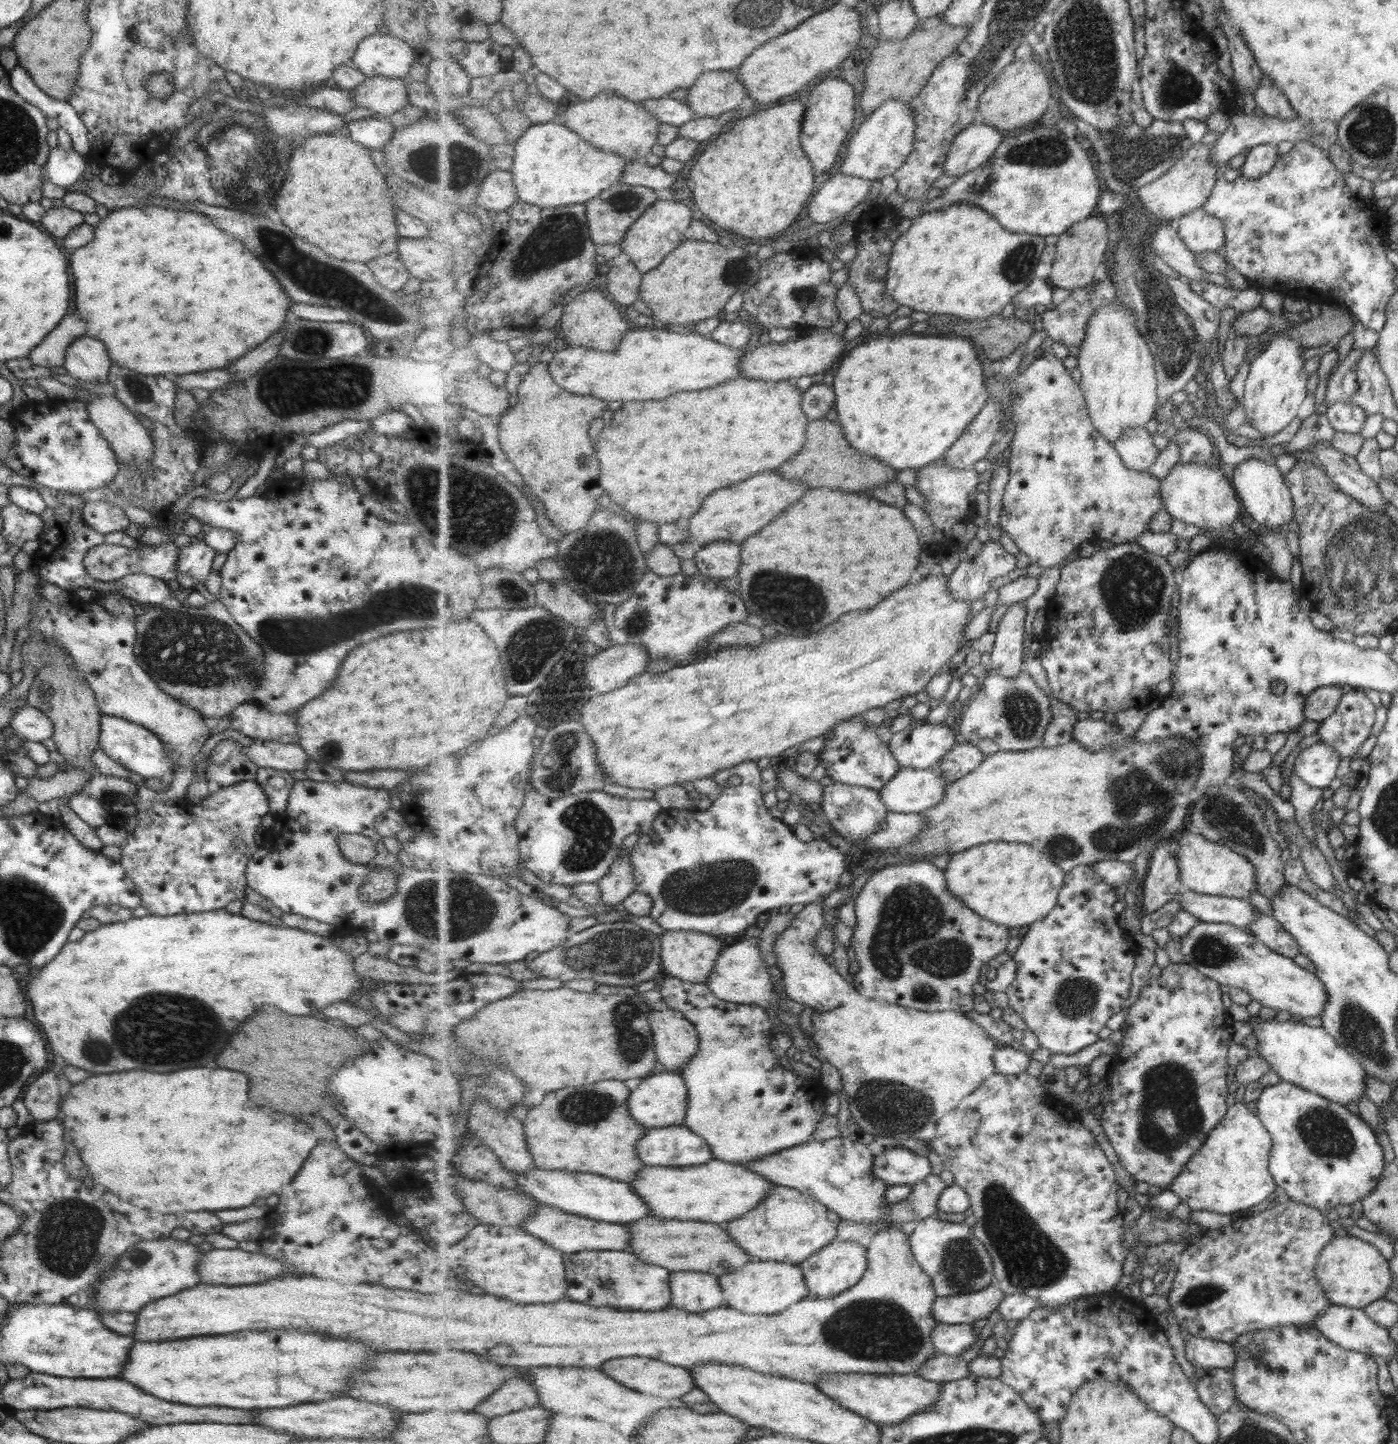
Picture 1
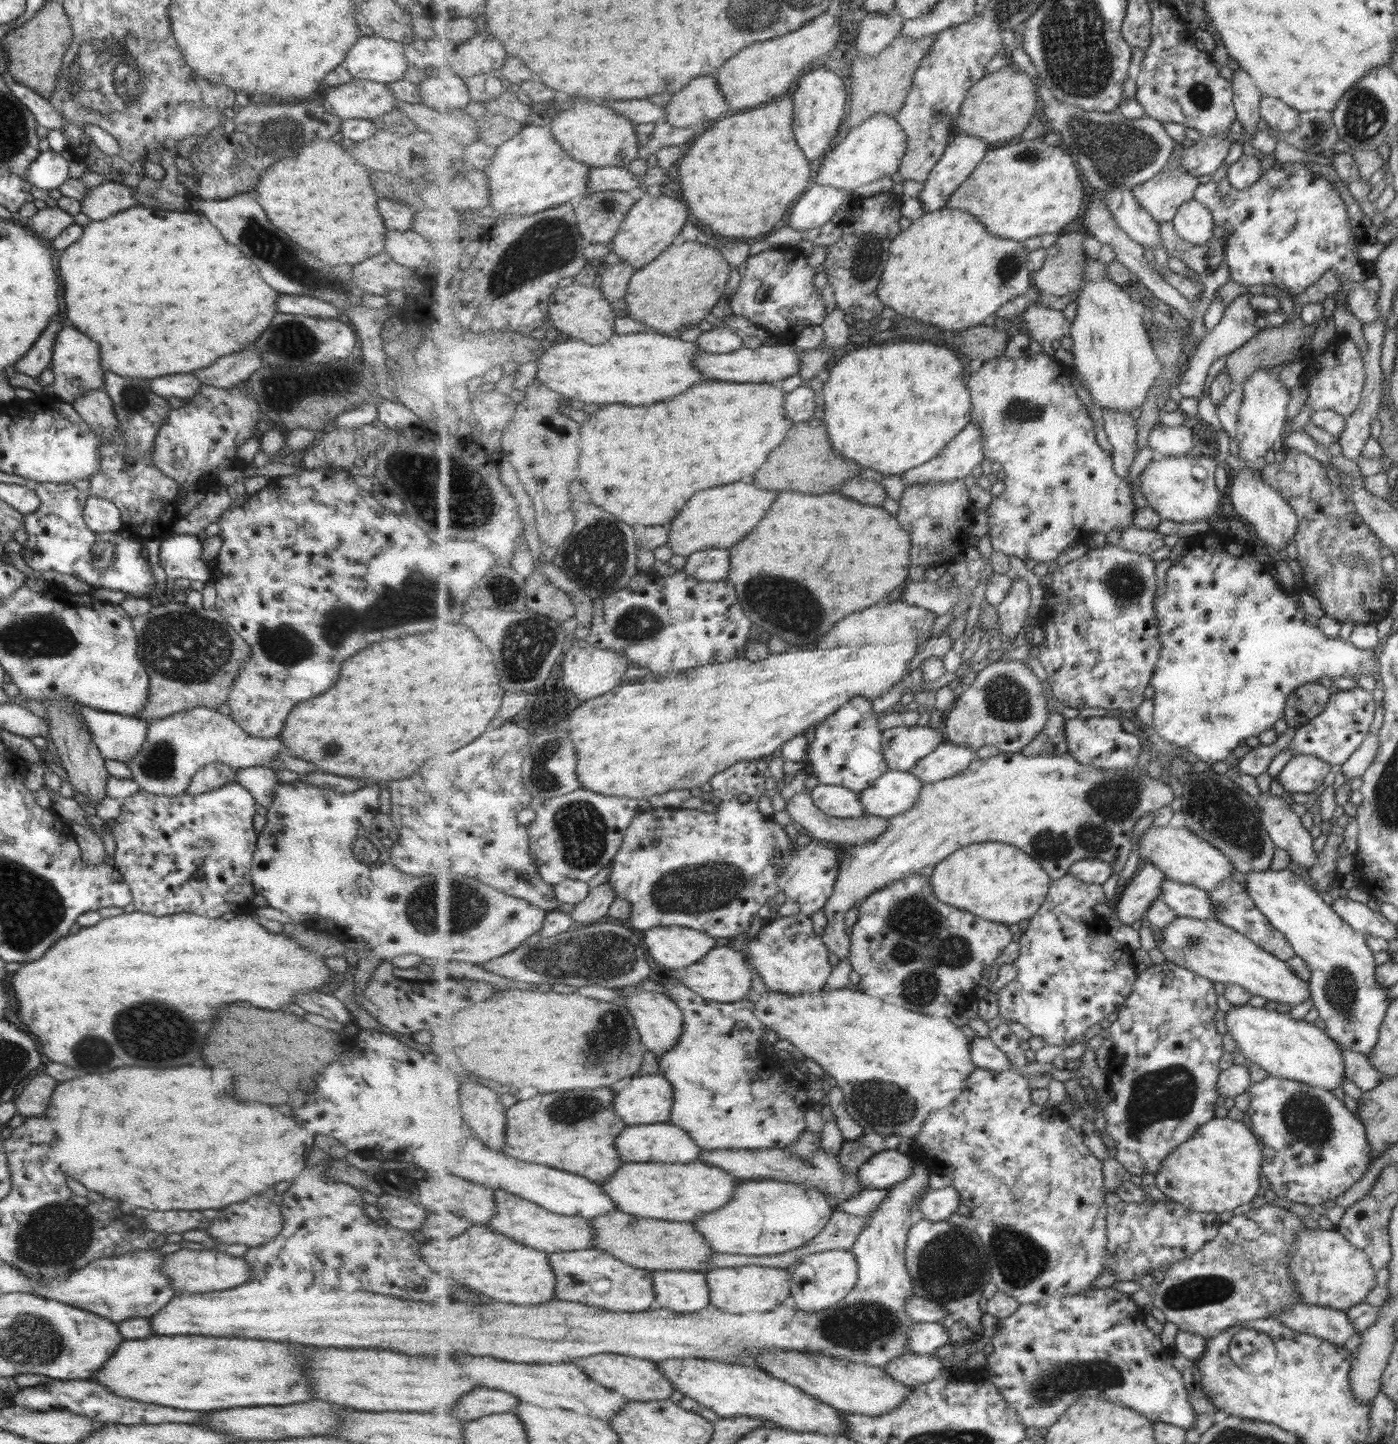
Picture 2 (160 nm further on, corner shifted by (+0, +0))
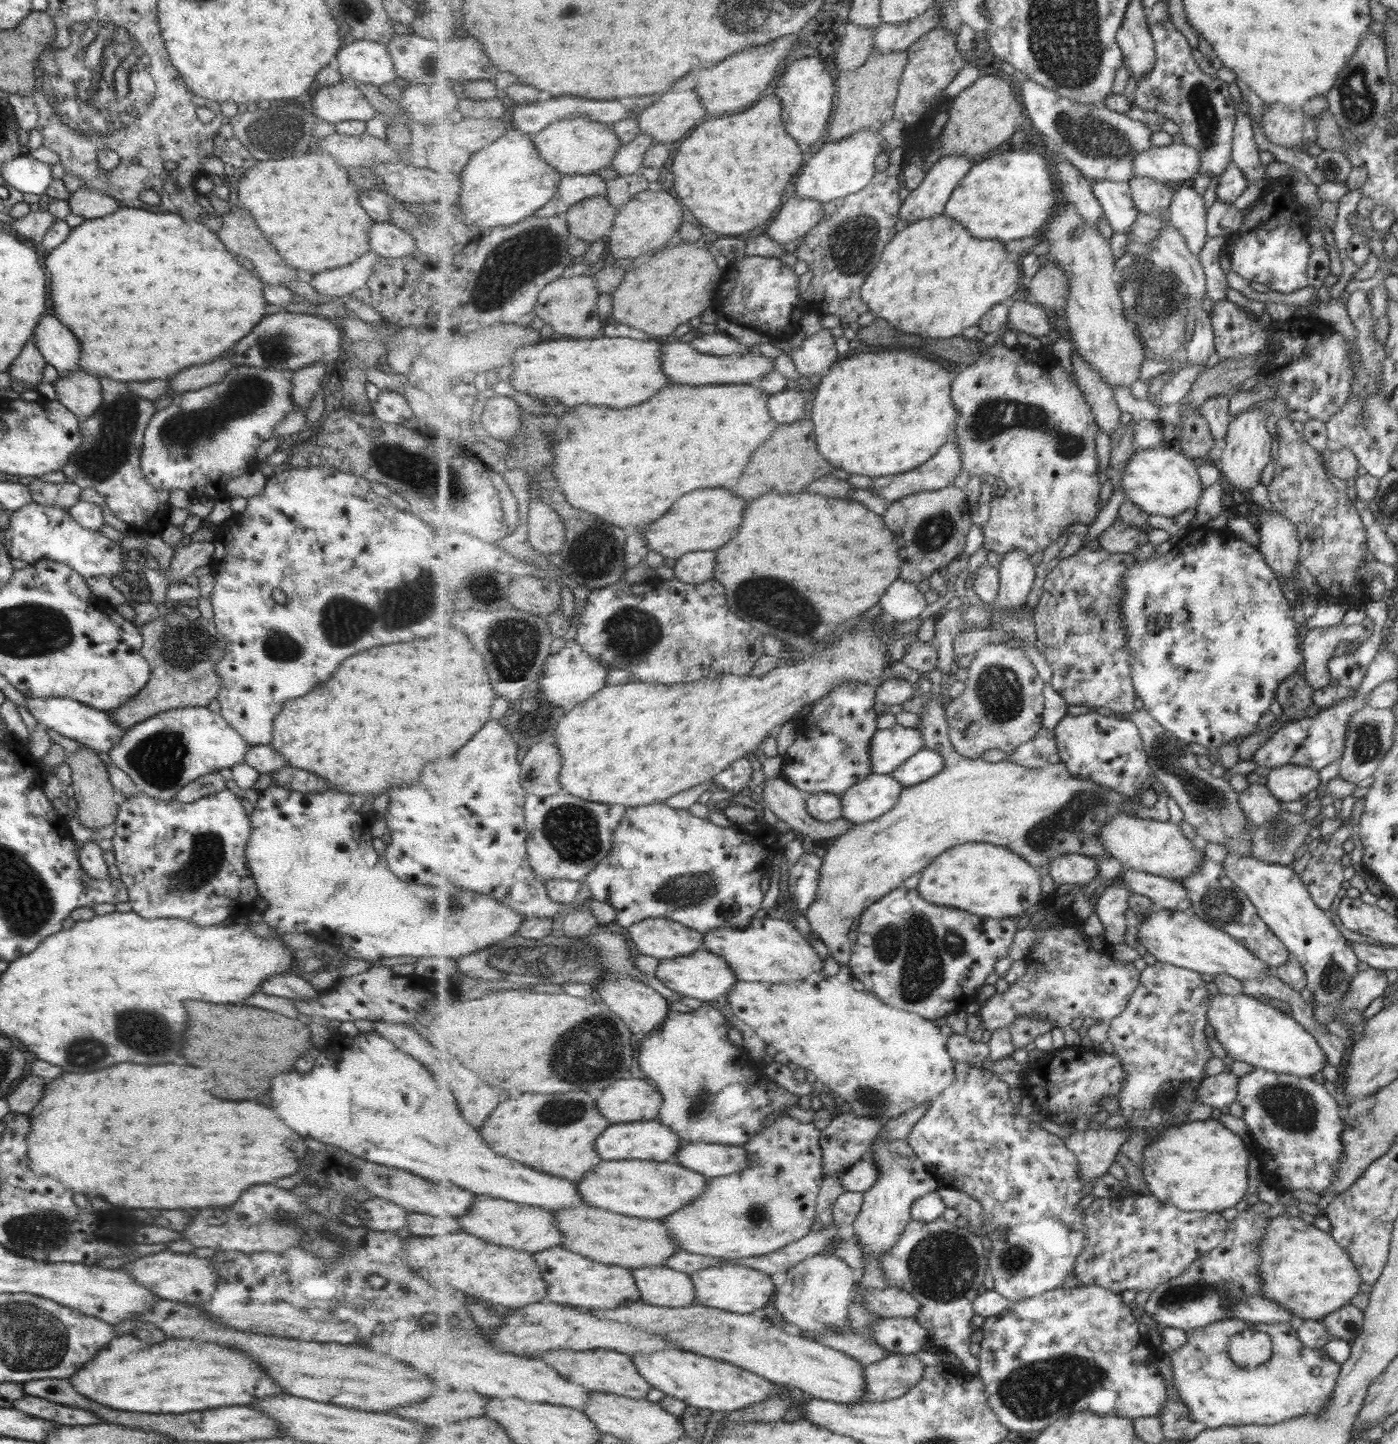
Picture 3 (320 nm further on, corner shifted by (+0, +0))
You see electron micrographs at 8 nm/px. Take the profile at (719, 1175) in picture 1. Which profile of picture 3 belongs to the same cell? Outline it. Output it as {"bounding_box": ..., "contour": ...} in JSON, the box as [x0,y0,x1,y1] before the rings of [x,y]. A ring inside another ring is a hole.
{"bounding_box":[577,1160,710,1220],"contour":[[[603,1160],[577,1183],[584,1202],[589,1206],[637,1218],[663,1220],[699,1198],[707,1190],[709,1179],[710,1177],[685,1168],[675,1160]]]}

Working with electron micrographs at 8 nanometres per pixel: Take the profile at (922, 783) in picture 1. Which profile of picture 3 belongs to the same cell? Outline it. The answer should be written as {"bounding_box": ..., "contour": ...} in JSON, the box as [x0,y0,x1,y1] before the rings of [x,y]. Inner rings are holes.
{"bounding_box":[841,774,904,824],"contour":[[[870,774],[841,794],[842,817],[856,824],[875,821],[896,806],[904,788],[892,774]]]}

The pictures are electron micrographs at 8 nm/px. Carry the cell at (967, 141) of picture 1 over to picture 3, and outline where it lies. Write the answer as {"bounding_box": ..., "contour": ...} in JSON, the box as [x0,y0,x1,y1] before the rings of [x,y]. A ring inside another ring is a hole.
{"bounding_box":[900,154,972,225],"contour":[[[967,154],[940,158],[927,172],[919,188],[911,191],[901,207],[900,220],[909,225],[944,214],[953,191],[972,169]]]}

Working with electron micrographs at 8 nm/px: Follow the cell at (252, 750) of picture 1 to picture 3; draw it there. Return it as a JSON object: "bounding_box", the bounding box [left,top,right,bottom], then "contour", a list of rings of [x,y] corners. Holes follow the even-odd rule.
{"bounding_box":[106,707,248,801],"contour":[[[181,707],[161,711],[129,727],[106,753],[111,764],[133,781],[137,793],[169,801],[188,782],[243,763],[248,746],[219,713],[207,707]]]}

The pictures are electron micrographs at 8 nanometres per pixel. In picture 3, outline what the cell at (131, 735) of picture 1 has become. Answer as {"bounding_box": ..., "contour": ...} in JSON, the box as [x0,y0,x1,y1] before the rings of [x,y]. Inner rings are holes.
{"bounding_box":[25,696,125,752],"contour":[[[25,696],[25,707],[27,712],[35,719],[36,724],[49,730],[55,730],[57,734],[71,738],[75,742],[91,748],[94,751],[107,752],[117,739],[122,737],[125,730],[121,730],[107,716],[106,711],[95,710],[85,706],[72,698],[33,698]]]}

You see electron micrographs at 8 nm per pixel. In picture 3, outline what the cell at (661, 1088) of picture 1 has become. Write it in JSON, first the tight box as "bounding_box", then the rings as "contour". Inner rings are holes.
{"bounding_box":[597,1078,664,1124],"contour":[[[628,1078],[613,1082],[613,1086],[602,1090],[603,1096],[597,1099],[599,1111],[605,1114],[611,1124],[624,1122],[639,1122],[639,1120],[658,1120],[664,1101],[663,1095],[654,1084],[651,1086],[648,1079]]]}

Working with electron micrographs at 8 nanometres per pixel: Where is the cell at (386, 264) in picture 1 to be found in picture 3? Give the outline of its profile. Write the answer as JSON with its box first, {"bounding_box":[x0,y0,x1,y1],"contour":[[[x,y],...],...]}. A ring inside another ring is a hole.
{"bounding_box":[307,250,378,301],"contour":[[[369,250],[347,266],[315,274],[307,283],[317,294],[332,296],[339,301],[346,299],[351,291],[361,288],[368,281],[367,277],[378,258]]]}

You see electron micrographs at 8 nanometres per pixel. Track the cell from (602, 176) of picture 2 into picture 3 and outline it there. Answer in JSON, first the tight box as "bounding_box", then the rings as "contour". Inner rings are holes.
{"bounding_box":[534,174,608,216],"contour":[[[567,174],[562,176],[558,193],[534,216],[560,216],[583,199],[605,195],[608,181],[591,174]]]}

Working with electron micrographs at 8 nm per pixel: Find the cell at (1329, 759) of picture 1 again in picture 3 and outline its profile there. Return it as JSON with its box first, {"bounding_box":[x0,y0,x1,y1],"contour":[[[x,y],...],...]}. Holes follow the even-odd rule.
{"bounding_box":[1264,764,1320,802],"contour":[[[1289,764],[1271,769],[1264,785],[1280,802],[1300,800],[1313,789],[1320,788],[1317,769]]]}

